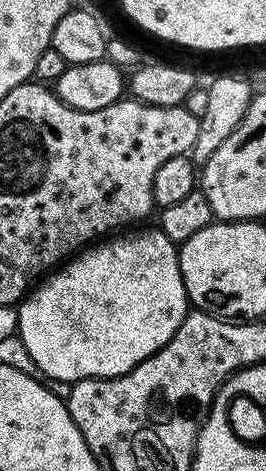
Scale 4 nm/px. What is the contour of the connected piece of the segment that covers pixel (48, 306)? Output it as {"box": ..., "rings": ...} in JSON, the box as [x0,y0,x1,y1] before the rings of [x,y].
{"box":[17,228,188,383],"rings":[[[139,228],[137,231],[127,232],[125,235],[114,235],[109,239],[99,240],[97,243],[83,248],[77,255],[69,258],[57,272],[50,275],[55,275],[55,277],[47,276],[45,280],[17,306],[19,315],[17,335],[22,338],[24,347],[28,349],[29,355],[35,360],[36,367],[38,367],[47,378],[73,383],[75,381],[82,381],[85,377],[119,377],[128,371],[132,371],[132,367],[136,367],[144,359],[148,359],[148,355],[152,355],[160,347],[164,347],[164,343],[168,343],[168,339],[172,339],[176,327],[180,327],[180,323],[186,318],[188,298],[186,296],[186,288],[184,287],[184,279],[180,275],[177,248],[174,242],[168,239],[168,235],[162,233],[161,228],[153,228],[154,229]]]}

